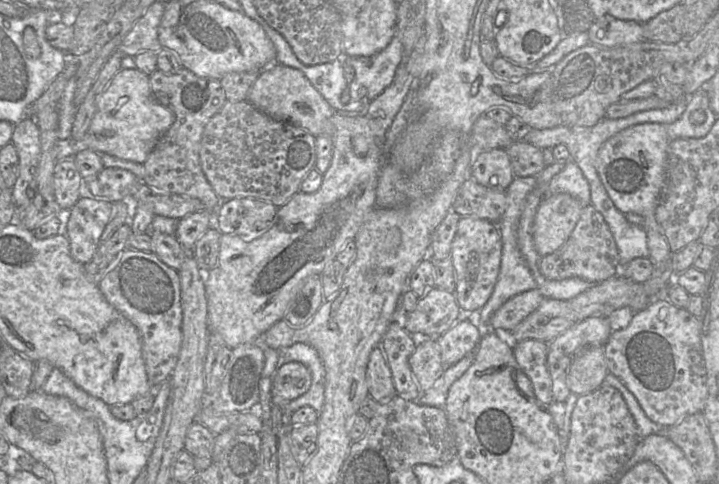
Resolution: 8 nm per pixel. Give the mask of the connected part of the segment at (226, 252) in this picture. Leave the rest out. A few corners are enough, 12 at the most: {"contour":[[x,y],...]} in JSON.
{"contour":[[297,69],[247,101],[332,159],[246,242],[221,234],[206,272],[209,334],[259,343],[376,207],[383,141]]}

